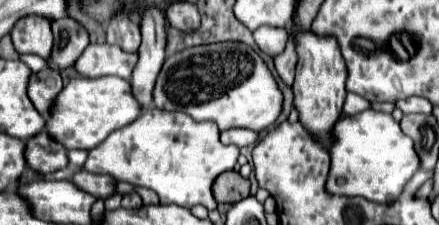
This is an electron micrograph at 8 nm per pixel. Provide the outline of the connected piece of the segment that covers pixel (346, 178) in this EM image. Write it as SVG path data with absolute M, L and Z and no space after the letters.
M364 110L354 116L340 118L334 126L334 144L330 148L330 174L326 188L332 194L362 196L370 202L392 204L402 194L408 178L420 170L420 158L412 138L404 136L398 122L384 112Z

